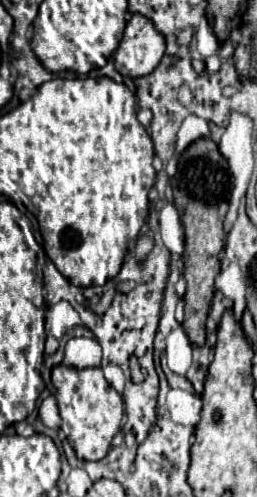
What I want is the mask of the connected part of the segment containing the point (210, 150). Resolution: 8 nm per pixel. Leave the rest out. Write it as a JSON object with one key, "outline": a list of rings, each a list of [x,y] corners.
{"outline":[[[201,138],[193,142],[179,158],[177,174],[171,178],[173,188],[173,204],[181,214],[181,222],[185,226],[185,280],[187,280],[187,292],[185,292],[185,320],[183,328],[189,336],[189,340],[195,346],[205,344],[205,322],[211,308],[211,300],[215,294],[215,276],[219,274],[221,262],[219,252],[225,246],[225,214],[229,208],[227,196],[231,194],[231,174],[227,160],[219,152],[217,144],[211,138]]]}

